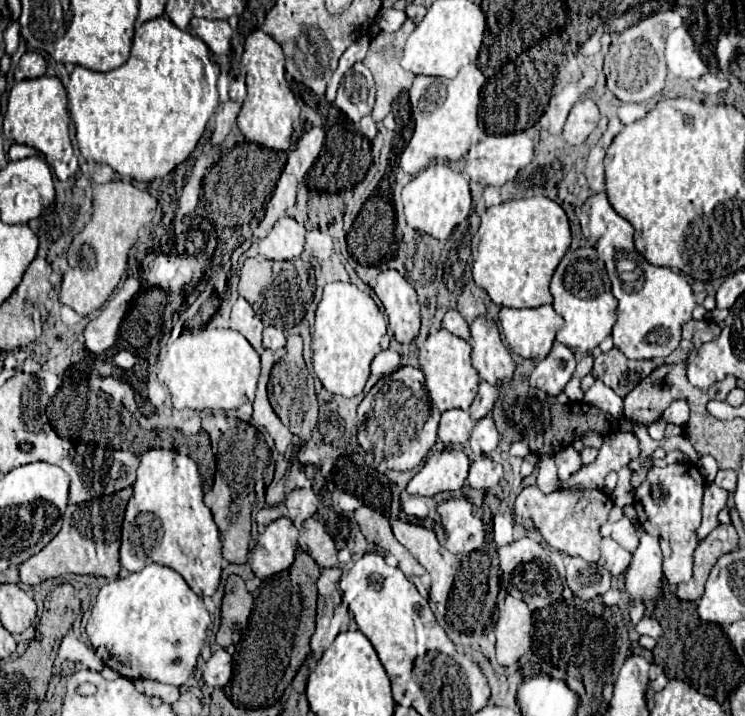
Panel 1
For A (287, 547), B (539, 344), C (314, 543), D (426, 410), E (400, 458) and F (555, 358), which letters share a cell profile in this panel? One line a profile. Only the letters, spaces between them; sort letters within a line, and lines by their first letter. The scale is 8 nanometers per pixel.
A
B
C
D E
F

